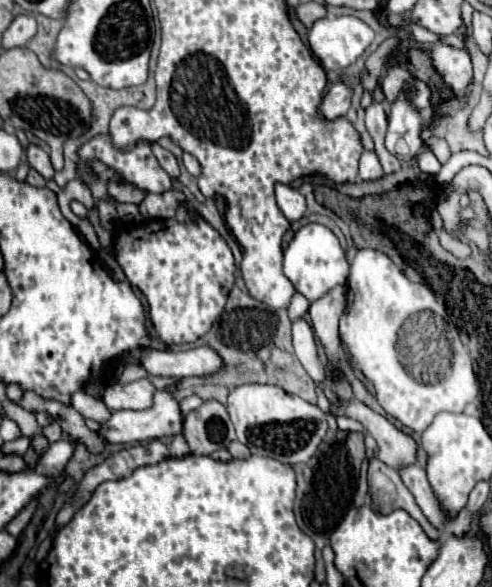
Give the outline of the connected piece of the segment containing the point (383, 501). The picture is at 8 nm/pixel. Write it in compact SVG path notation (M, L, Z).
M372 458L370 466L368 466L368 484L370 484L372 502L374 502L372 506L378 512L386 514L386 512L392 512L396 508L402 508L422 524L422 528L426 530L426 534L430 538L440 538L440 532L420 512L418 504L414 502L414 496L404 486L398 470L386 466L378 458Z

